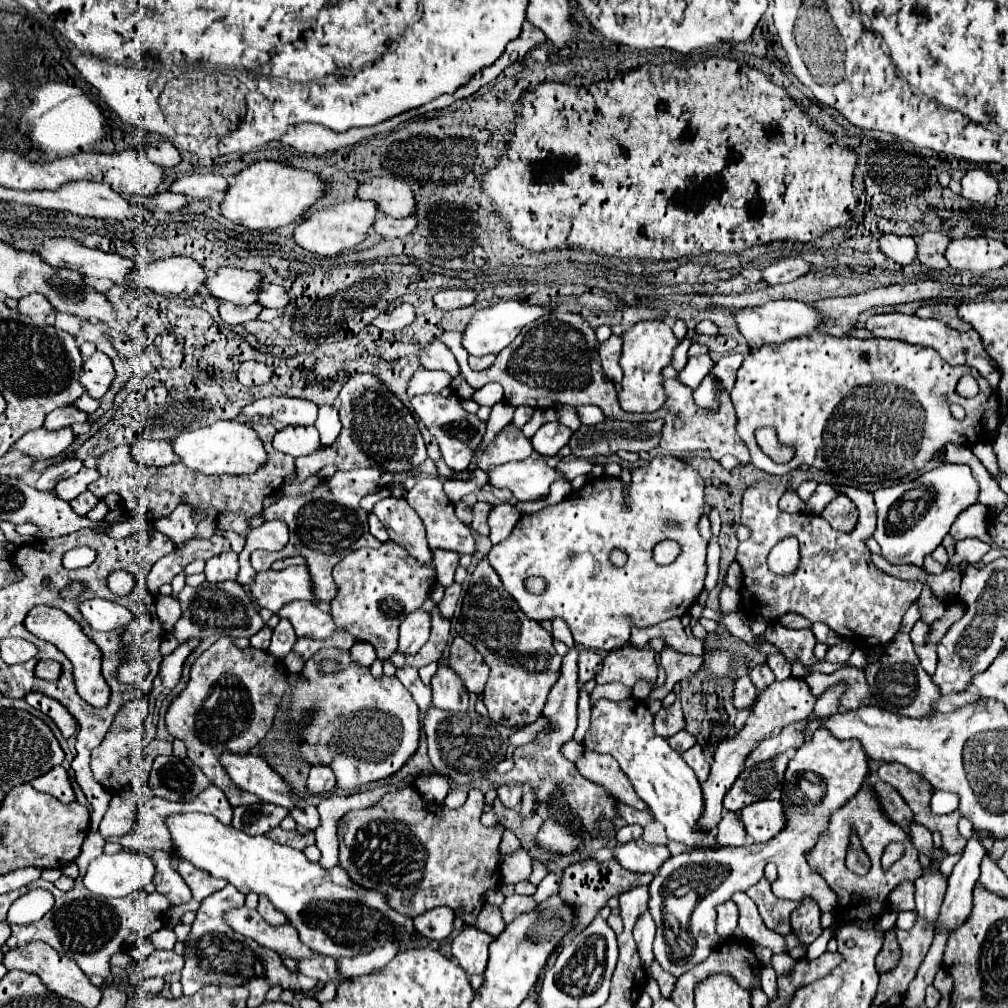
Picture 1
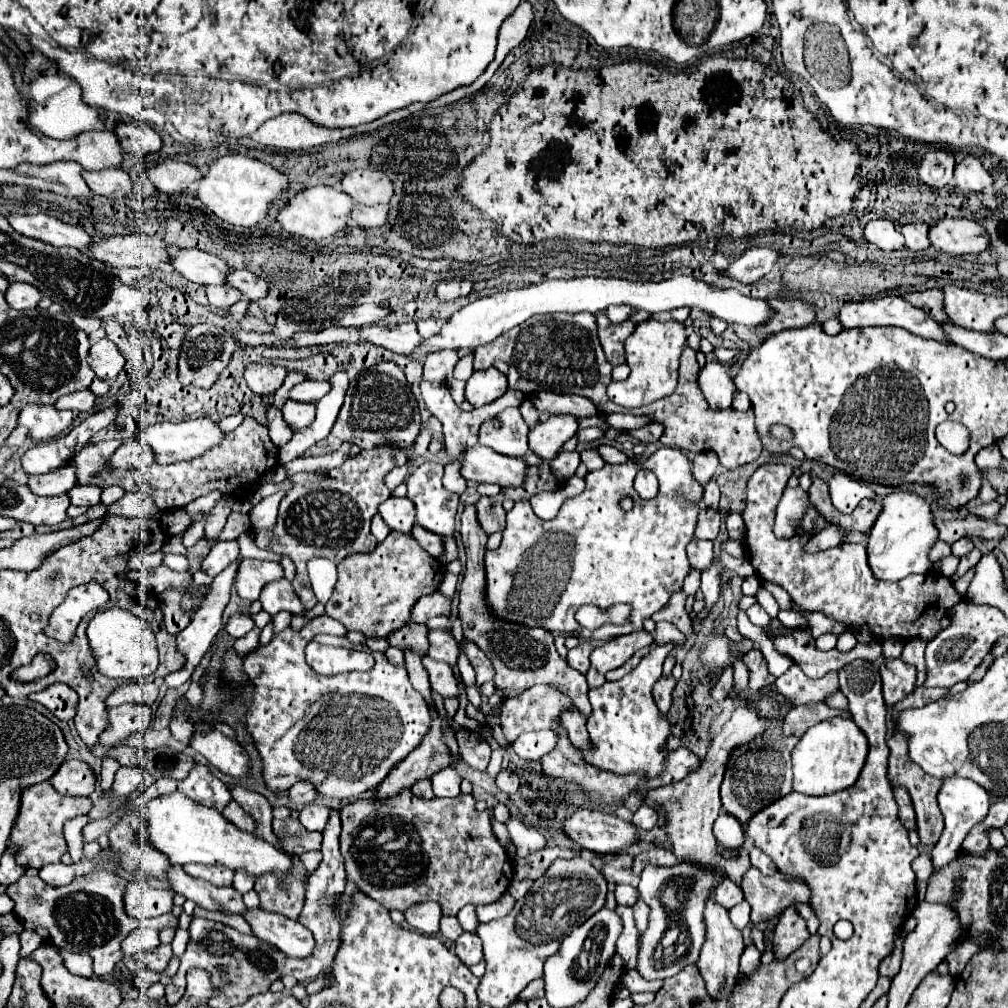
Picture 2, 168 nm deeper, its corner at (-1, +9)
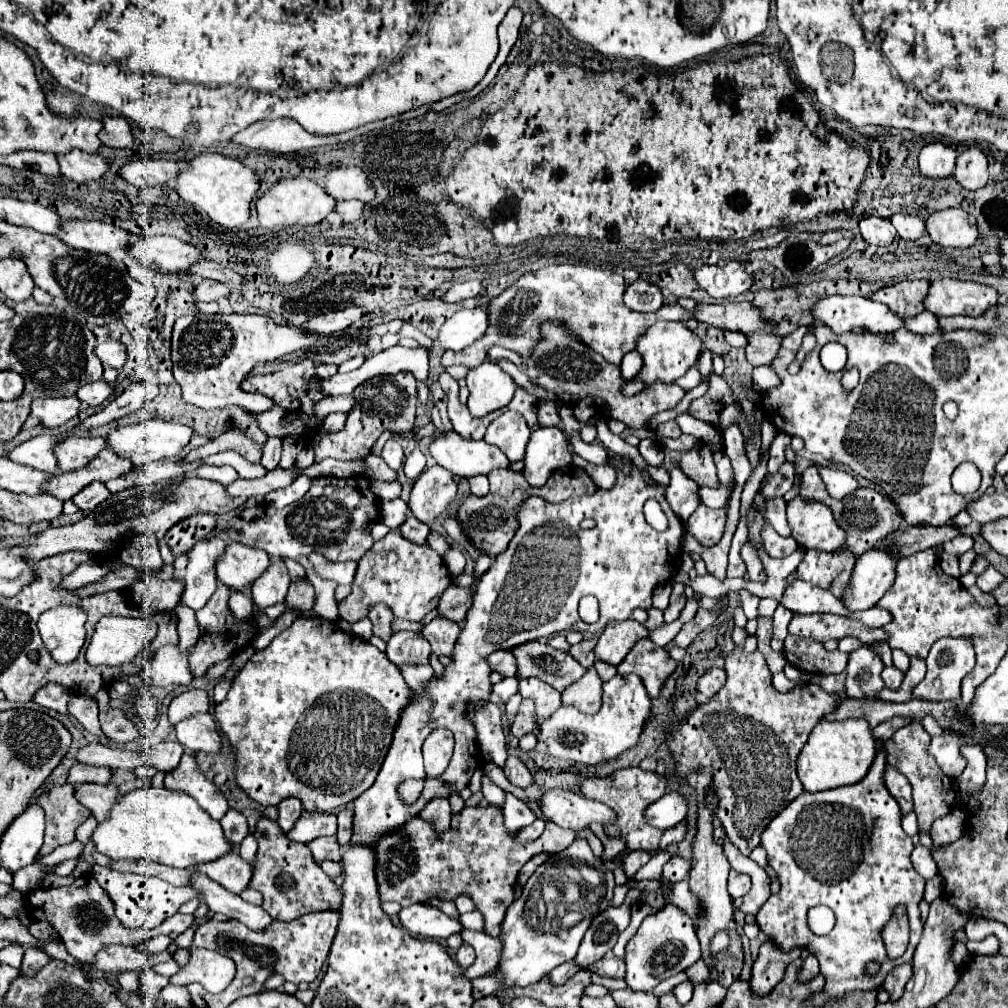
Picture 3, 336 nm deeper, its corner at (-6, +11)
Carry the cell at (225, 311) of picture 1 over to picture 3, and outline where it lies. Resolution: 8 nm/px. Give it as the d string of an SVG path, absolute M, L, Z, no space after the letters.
M202 280L194 288L194 296L200 302L216 302L224 296L230 296L230 288L220 284L220 282L214 282L214 280Z

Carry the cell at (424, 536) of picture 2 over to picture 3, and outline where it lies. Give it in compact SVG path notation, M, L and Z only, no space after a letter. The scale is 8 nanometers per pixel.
M408 518L408 522L404 522L404 526L400 528L400 532L414 544L426 544L428 536L430 536L430 528L424 526L422 522L416 522L416 518Z

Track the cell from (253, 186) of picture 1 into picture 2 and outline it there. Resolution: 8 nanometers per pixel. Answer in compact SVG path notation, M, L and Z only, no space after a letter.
M229 154L209 164L209 170L197 182L195 196L219 220L233 226L255 226L265 218L269 206L285 188L287 188L287 178L281 172L277 172L273 166L247 158L247 156Z

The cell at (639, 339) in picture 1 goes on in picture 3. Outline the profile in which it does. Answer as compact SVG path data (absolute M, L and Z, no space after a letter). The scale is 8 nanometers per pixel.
M658 322L654 326L650 326L646 330L646 334L642 334L636 342L636 350L644 360L642 370L636 374L636 378L632 378L630 382L626 382L622 386L622 394L626 398L640 394L644 388L656 384L656 382L664 382L664 384L674 384L680 376L686 374L686 370L690 366L696 364L698 354L702 350L702 342L700 338L686 326L686 322Z

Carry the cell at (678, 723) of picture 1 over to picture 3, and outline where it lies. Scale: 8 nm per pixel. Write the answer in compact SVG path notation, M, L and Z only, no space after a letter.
M640 640L620 662L620 674L638 674L650 694L650 698L658 698L666 678L672 676L676 670L676 662L666 654L664 648L656 646L652 640Z

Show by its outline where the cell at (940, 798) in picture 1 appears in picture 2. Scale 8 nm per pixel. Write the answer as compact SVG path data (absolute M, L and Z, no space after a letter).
M951 776L943 782L943 788L939 792L939 808L945 816L945 830L941 834L941 840L935 844L931 856L933 856L933 866L941 868L945 864L949 864L951 860L957 858L959 850L961 850L961 842L967 836L967 832L985 818L987 810L989 810L989 792L983 790L979 784L975 784L969 778L961 778L961 776Z

